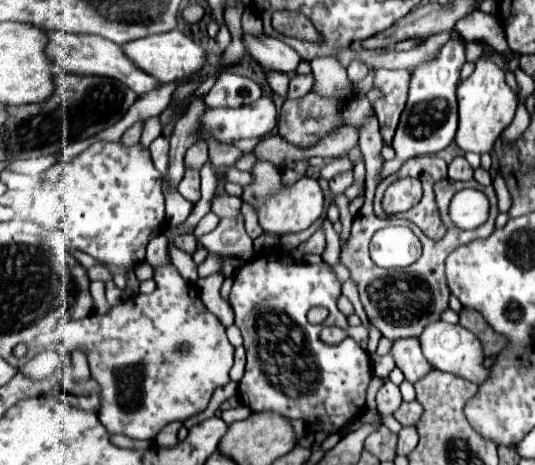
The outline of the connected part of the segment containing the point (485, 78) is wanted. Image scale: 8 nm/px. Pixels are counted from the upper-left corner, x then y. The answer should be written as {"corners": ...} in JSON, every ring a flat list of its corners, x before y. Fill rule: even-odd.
{"corners":[[481,55,475,61,475,71,457,87,459,101,459,129,455,135,455,143,461,151,473,153,489,153,493,143,499,139,501,131,515,117,517,93,507,85,505,71,491,59,491,55]]}

